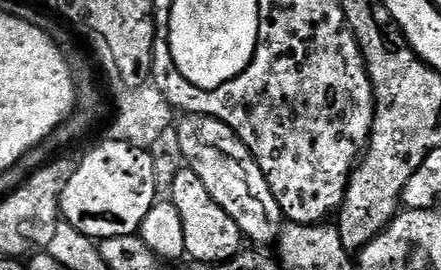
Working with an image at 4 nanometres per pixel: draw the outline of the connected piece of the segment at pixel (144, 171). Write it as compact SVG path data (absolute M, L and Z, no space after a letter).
M109 138L104 144L96 146L92 152L87 152L76 163L73 178L63 186L63 193L59 199L59 210L62 219L72 224L81 234L96 242L105 238L121 238L136 235L145 222L145 214L157 203L157 189L153 178L153 158L150 151L131 145L127 140Z

